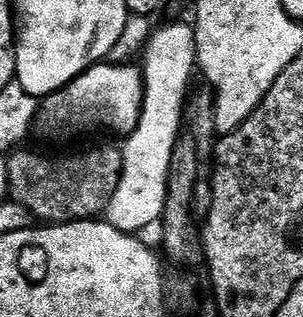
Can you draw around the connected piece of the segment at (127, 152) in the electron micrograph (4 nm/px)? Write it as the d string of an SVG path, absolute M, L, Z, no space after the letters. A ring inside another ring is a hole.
M155 48L151 52L151 68L141 68L143 73L143 109L139 124L130 136L126 137L122 145L123 173L121 182L117 186L117 194L109 202L105 213L106 223L113 225L117 230L137 234L141 226L149 226L149 222L162 220L165 202L167 201L167 187L169 186L169 174L173 162L173 150L171 146L171 132L179 132L175 129L175 112L171 112L171 96L167 96L167 88L163 88L163 48Z

